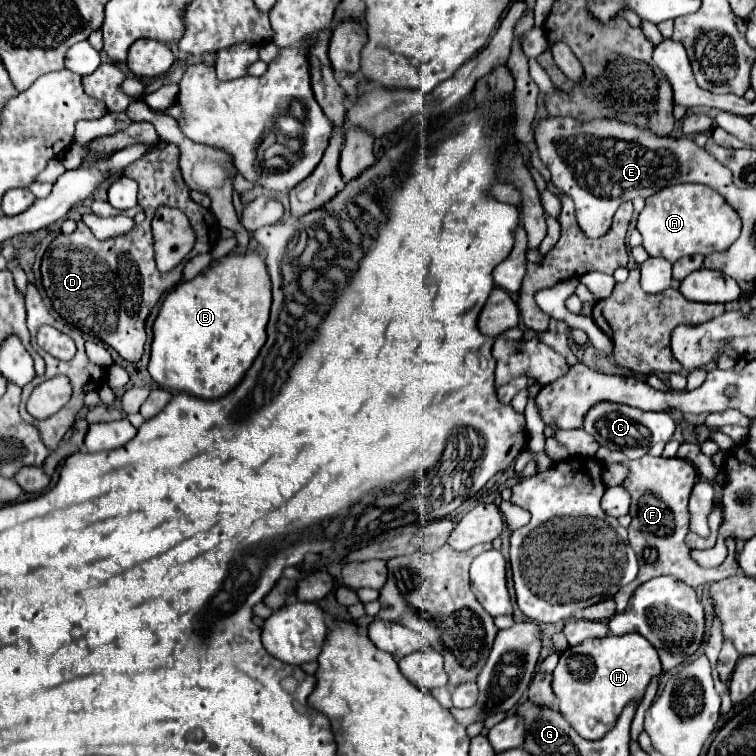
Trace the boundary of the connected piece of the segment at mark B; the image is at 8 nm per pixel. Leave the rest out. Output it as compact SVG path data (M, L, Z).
M232 253L218 261L212 261L208 269L210 271L200 273L192 281L180 283L162 301L152 327L154 339L148 371L152 379L168 391L184 391L202 399L218 399L240 383L240 379L260 353L262 345L266 343L272 285L266 261L260 253Z

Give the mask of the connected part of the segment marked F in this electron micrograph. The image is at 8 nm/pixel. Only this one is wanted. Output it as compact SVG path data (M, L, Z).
M644 455L638 461L630 461L626 463L626 467L630 469L626 481L622 483L630 495L632 495L632 505L630 505L630 517L632 523L628 527L628 541L638 557L640 563L640 573L638 577L622 587L616 595L616 613L622 613L628 605L628 599L632 597L634 589L642 583L646 583L652 577L658 575L672 575L680 581L684 581L690 587L700 587L706 583L716 583L724 577L736 575L740 573L738 561L736 561L736 545L734 539L726 539L728 551L730 555L726 557L726 561L716 567L716 569L702 569L698 563L694 563L690 559L690 547L684 543L684 537L688 533L688 525L690 525L690 513L688 513L688 497L690 491L696 483L696 469L688 459L680 459L680 457L672 457L672 459L664 459L664 457L652 457L652 455Z

